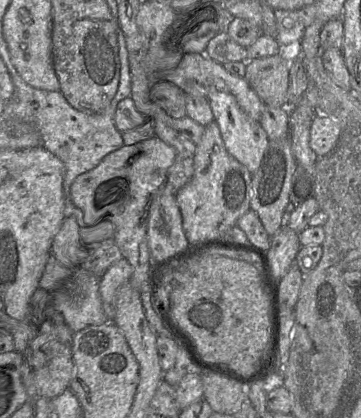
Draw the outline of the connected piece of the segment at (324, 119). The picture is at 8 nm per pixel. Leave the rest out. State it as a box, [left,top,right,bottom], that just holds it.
[309,113,340,157]

